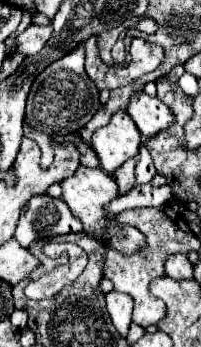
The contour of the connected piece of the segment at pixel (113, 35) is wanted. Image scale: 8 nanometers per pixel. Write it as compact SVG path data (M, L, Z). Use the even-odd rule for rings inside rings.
M119 30L103 32L97 36L97 48L99 48L99 54L101 54L105 64L115 64L115 60L111 58L111 48L117 42L117 38L119 38Z

